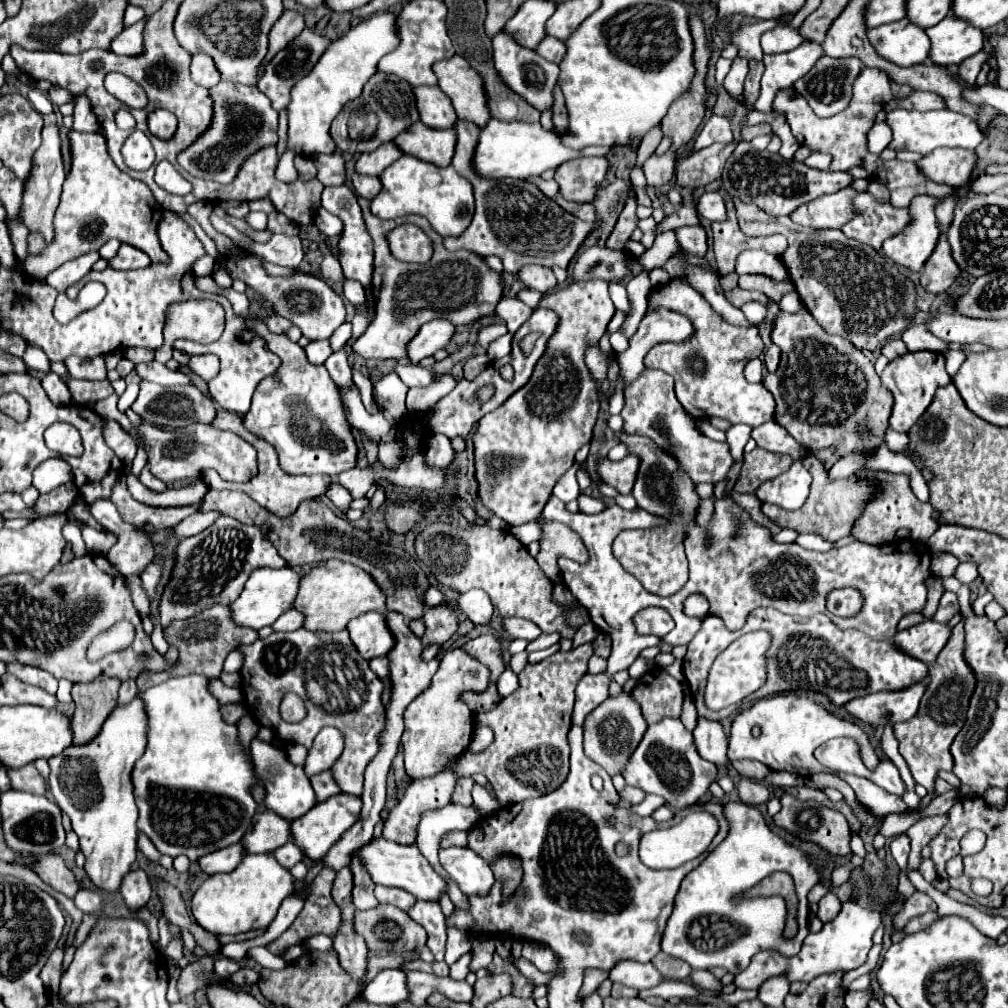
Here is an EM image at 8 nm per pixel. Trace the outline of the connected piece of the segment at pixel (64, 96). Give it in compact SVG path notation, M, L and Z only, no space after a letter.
M52 86L52 88L48 90L48 98L52 100L52 104L62 106L62 104L70 102L74 96L72 96L70 90L64 90L64 88L60 88L60 86Z

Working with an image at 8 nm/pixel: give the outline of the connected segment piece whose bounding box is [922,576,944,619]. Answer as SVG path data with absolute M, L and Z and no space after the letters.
M932 576L927 581L927 588L928 588L928 597L926 606L922 610L922 614L926 616L927 619L930 619L934 616L939 601L944 593L944 589L942 586L942 579L937 576Z

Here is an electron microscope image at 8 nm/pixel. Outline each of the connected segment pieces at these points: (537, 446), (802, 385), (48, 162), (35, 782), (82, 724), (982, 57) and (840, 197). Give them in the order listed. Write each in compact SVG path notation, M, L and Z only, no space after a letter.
M576 282L566 288L560 288L558 292L550 292L542 298L540 302L542 308L548 308L558 314L558 326L552 338L546 344L546 352L540 356L534 374L530 376L528 384L522 386L516 394L512 394L504 406L498 410L486 414L472 436L474 442L474 478L478 484L478 498L480 502L500 516L504 522L510 526L520 526L526 522L538 522L542 530L540 538L540 552L536 556L538 566L542 572L552 580L558 582L558 566L556 560L560 556L570 558L574 562L588 562L588 550L582 542L580 536L576 536L574 530L568 530L566 524L560 522L548 522L542 518L542 510L548 504L552 496L552 488L558 482L562 474L566 474L574 466L574 454L590 444L596 434L596 416L598 416L598 392L596 392L596 382L592 380L586 364L584 364L584 348L586 342L600 340L602 334L606 332L608 322L612 320L616 308L608 296L608 284L606 282Z
M804 308L794 314L776 314L772 342L782 350L782 360L778 370L768 374L762 384L768 392L772 392L776 400L774 420L784 426L792 434L792 438L796 438L796 442L800 442L808 450L834 446L838 448L840 456L848 452L864 452L884 442L884 430L888 428L888 418L892 410L892 396L888 394L888 390L884 390L884 386L880 386L880 378L874 372L874 364L860 350L856 350L852 342L842 336L830 336Z
M44 126L42 128L42 144L34 152L34 158L32 158L32 176L28 176L24 180L24 194L22 194L22 206L20 206L18 220L30 232L42 234L46 244L52 244L52 240L54 240L52 218L54 218L54 212L56 212L56 206L58 206L58 200L60 200L60 194L62 194L64 178L66 178L66 172L64 172L62 156L60 156L60 132L58 132L58 126Z
M28 764L28 766L20 768L20 770L8 770L8 776L10 776L12 790L30 792L30 794L36 794L36 796L46 794L46 782L38 774L34 764Z
M98 678L96 682L74 684L72 698L76 712L72 718L72 744L80 746L100 734L108 714L116 708L120 682L116 678Z
M978 52L978 54L970 56L970 58L966 58L966 60L958 66L958 78L962 78L968 86L974 86L976 76L978 76L978 72L980 72L980 66L982 66L982 62L986 62L986 60L988 60L988 54L986 54L986 52Z
M844 188L828 198L818 198L808 206L800 206L796 214L792 214L792 222L810 226L810 228L842 228L848 218L852 218L852 198L856 192L852 188Z

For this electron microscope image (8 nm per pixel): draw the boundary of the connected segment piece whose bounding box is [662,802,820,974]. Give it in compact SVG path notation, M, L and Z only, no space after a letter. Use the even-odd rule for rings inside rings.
M726 802L724 816L730 828L728 836L682 880L674 900L674 910L662 934L662 952L688 962L694 970L722 966L732 974L740 974L750 966L750 958L760 950L778 948L784 956L796 956L800 952L800 946L810 932L806 896L810 888L820 882L820 874L808 862L804 852L788 846L766 826L758 808L744 802ZM778 870L790 872L796 886L798 932L792 938L784 936L788 908L782 896L732 904L732 896L736 892L752 888L756 882Z

